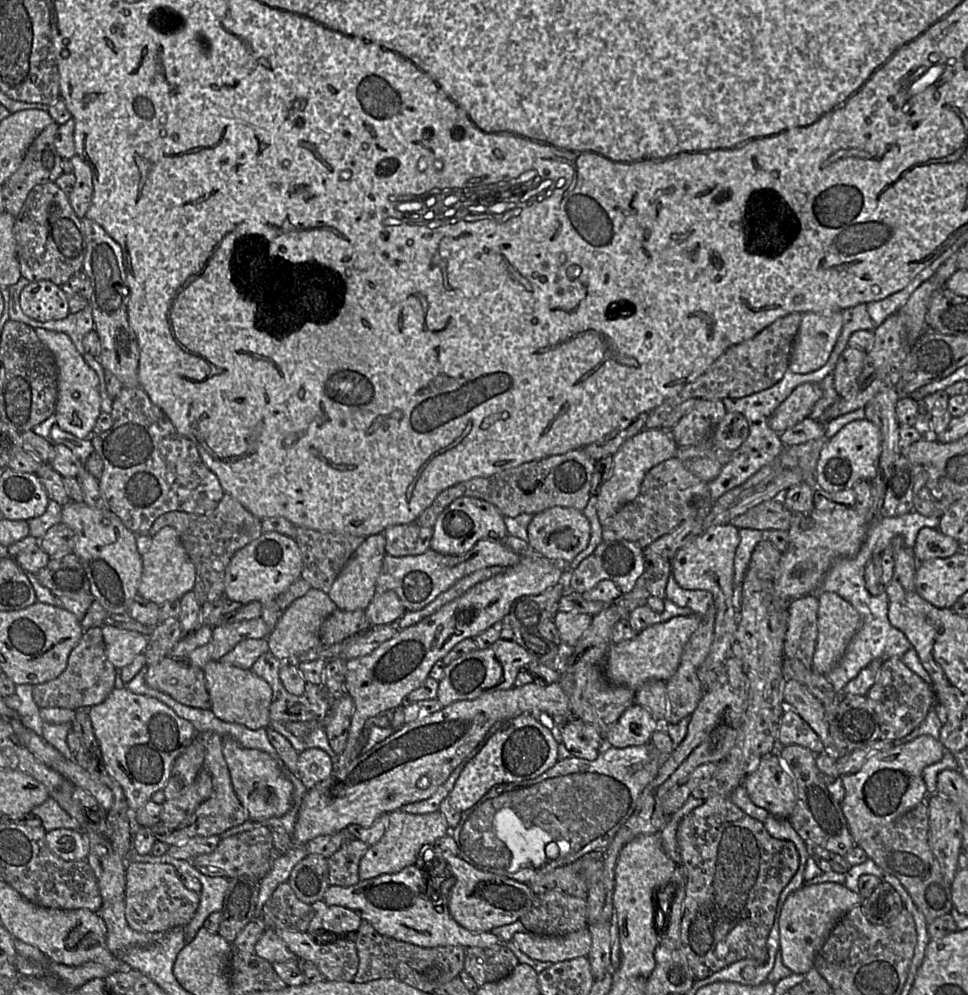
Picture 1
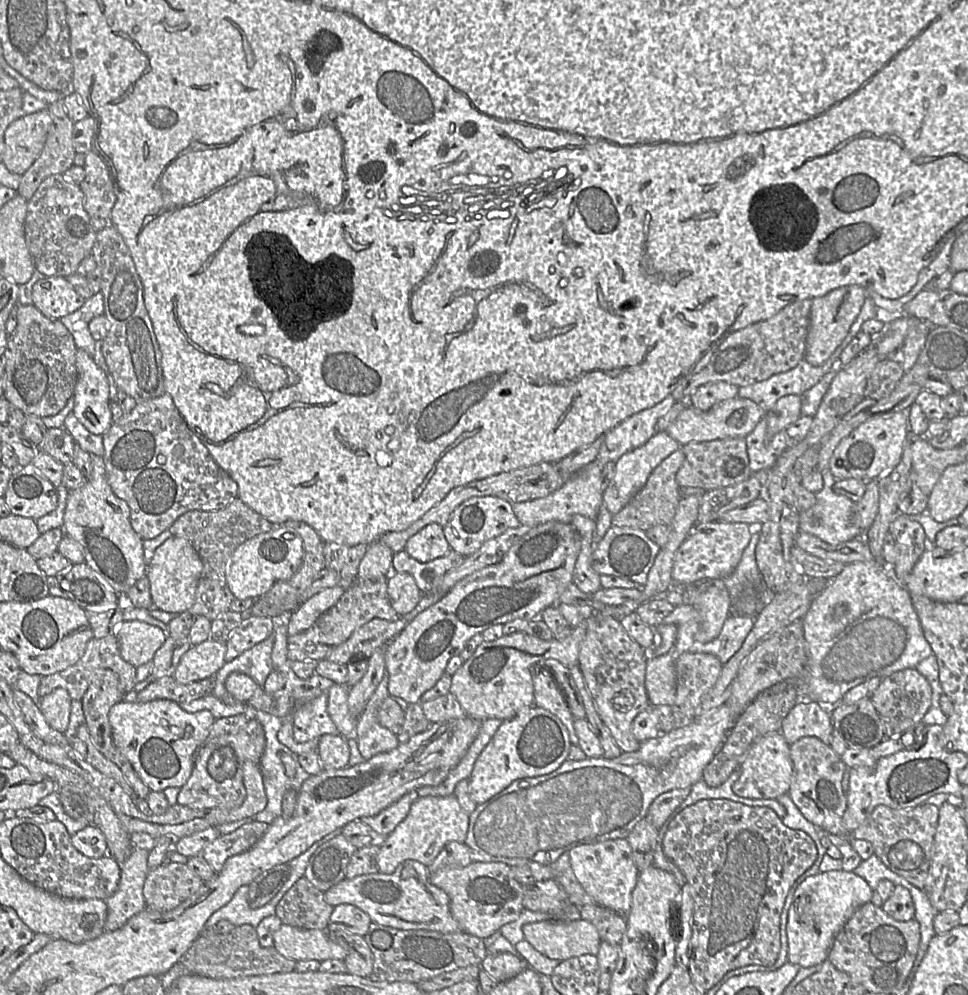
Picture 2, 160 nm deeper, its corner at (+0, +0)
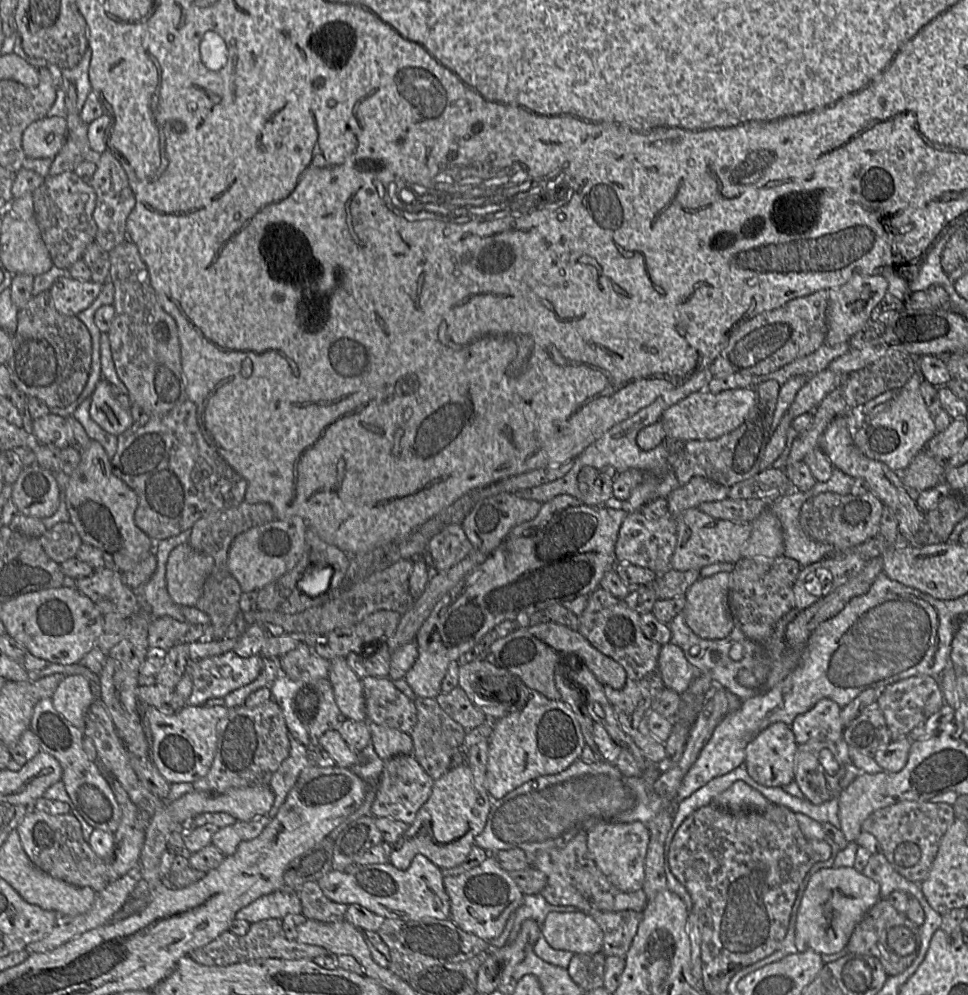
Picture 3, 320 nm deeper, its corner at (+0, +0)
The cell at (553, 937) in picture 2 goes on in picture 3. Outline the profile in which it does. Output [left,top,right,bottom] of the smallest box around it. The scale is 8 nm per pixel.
[540,910,602,954]

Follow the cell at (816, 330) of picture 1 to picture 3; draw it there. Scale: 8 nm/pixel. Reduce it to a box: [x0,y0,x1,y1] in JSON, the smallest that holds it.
[820,275,888,346]

